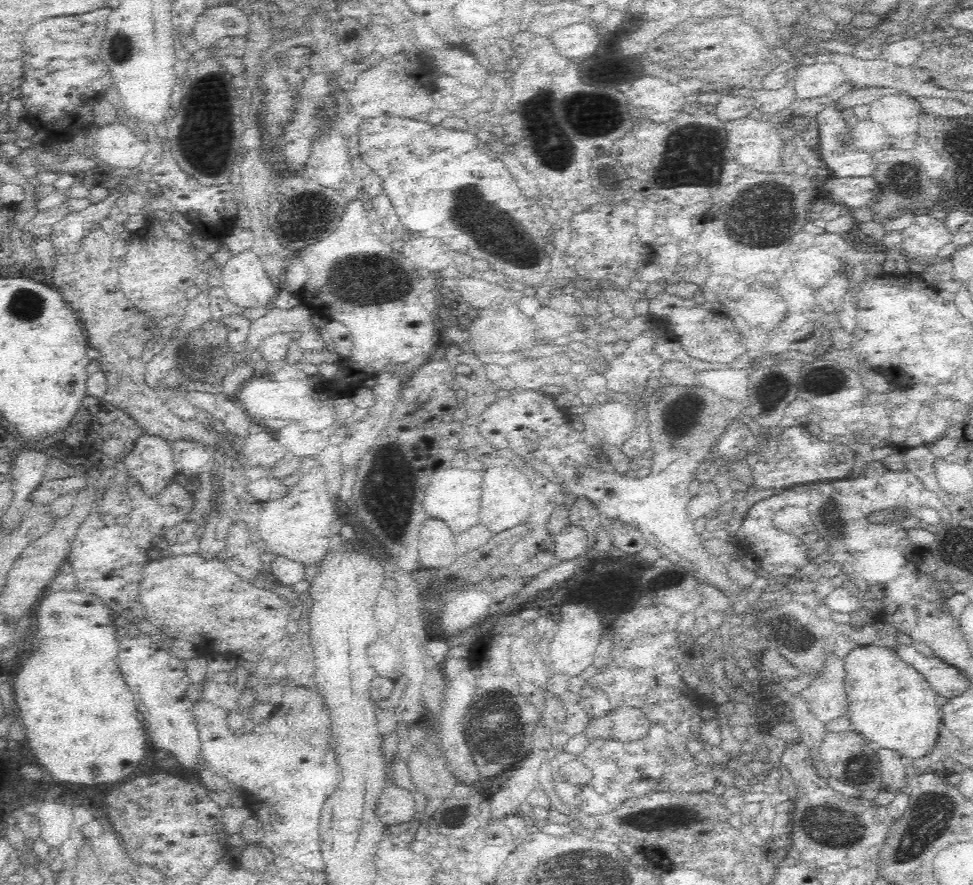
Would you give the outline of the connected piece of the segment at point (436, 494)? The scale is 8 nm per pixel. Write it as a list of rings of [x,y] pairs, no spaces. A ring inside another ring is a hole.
[[[448,468],[432,476],[430,486],[424,492],[424,511],[432,519],[442,520],[450,526],[456,536],[469,533],[468,528],[480,522],[480,494],[482,494],[482,472],[472,472],[461,468]]]

